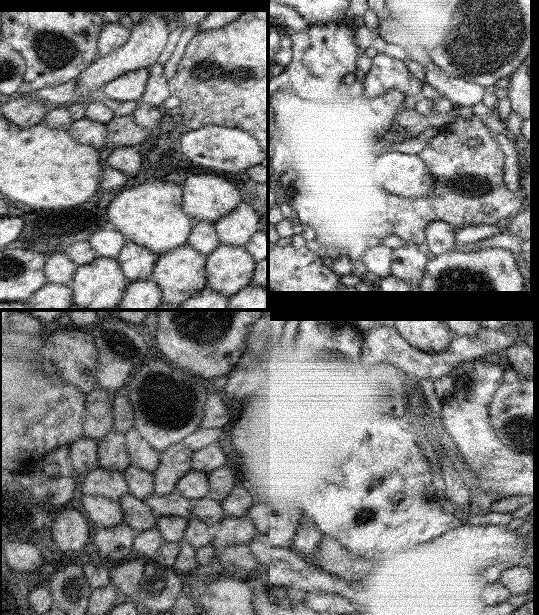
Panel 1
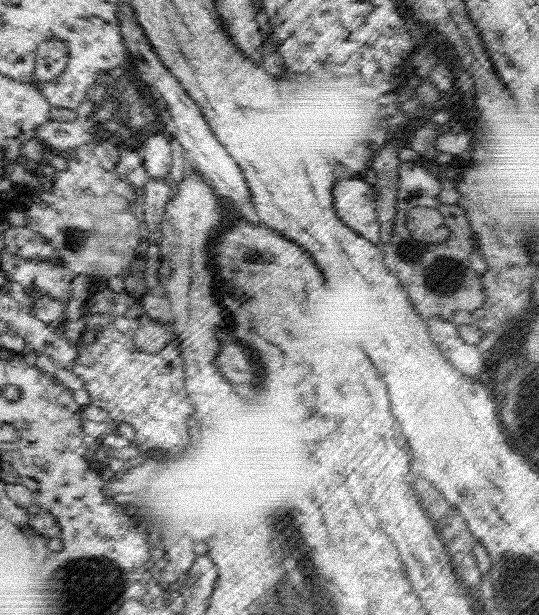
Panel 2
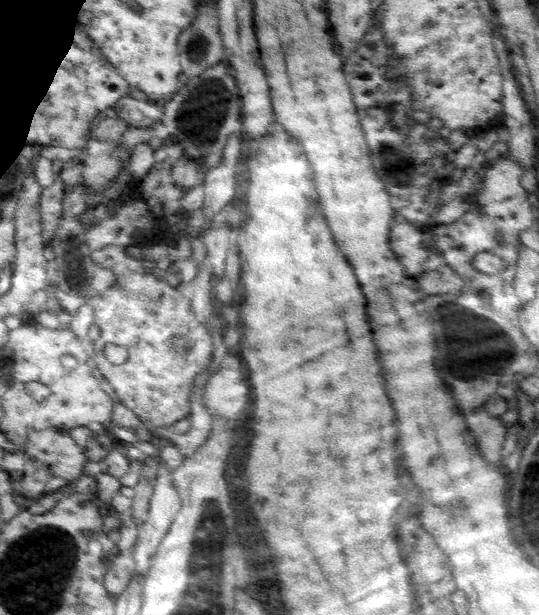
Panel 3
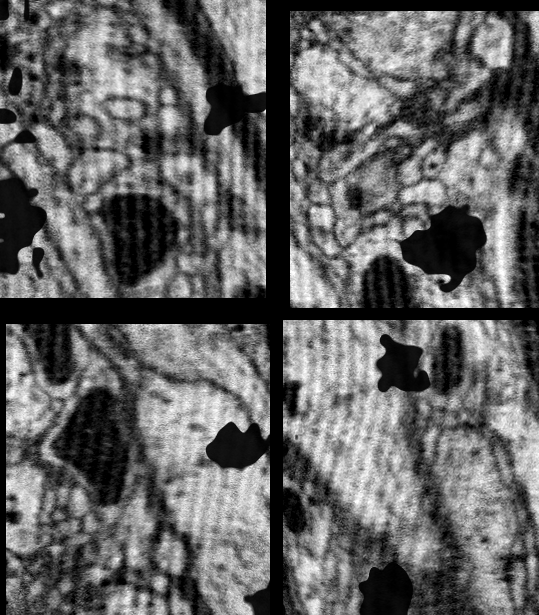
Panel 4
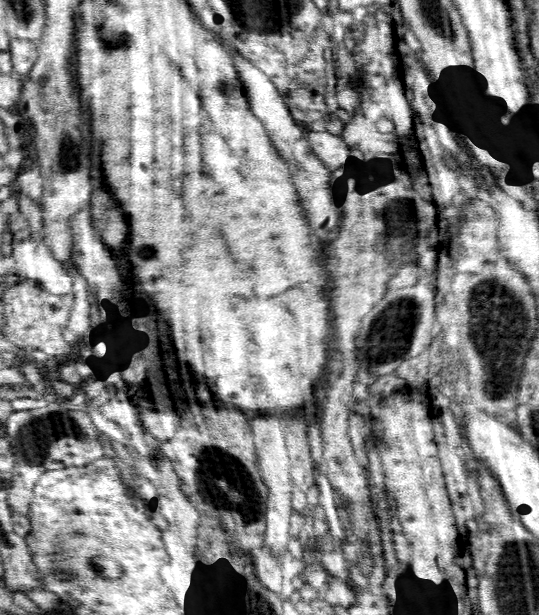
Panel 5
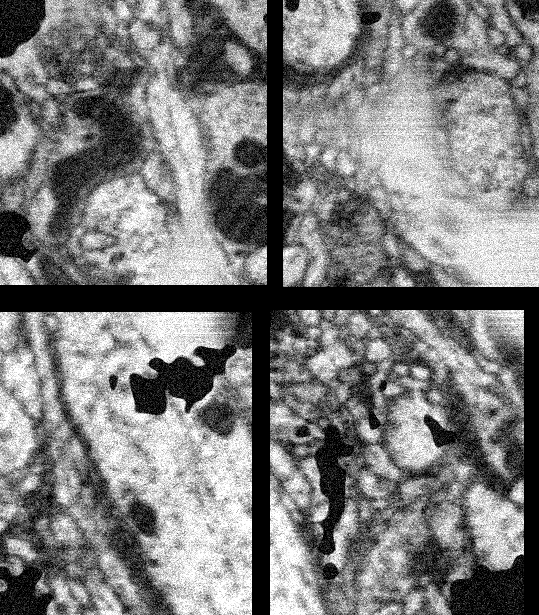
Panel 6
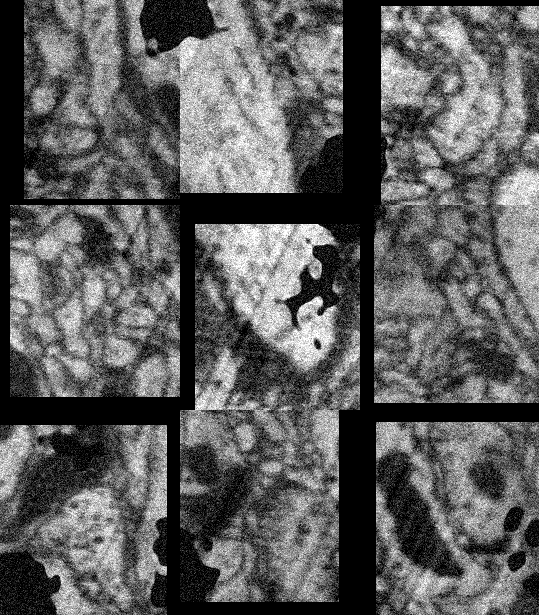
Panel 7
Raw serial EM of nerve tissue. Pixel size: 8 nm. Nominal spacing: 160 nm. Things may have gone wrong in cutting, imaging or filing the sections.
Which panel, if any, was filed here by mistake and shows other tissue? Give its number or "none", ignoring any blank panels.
1

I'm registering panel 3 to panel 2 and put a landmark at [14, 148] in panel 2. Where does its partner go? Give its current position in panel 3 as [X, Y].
[93, 129]

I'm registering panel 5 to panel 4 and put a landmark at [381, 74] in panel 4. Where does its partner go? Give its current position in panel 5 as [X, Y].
[49, 360]

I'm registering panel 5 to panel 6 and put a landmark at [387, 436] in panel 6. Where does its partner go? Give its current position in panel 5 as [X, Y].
[392, 117]

